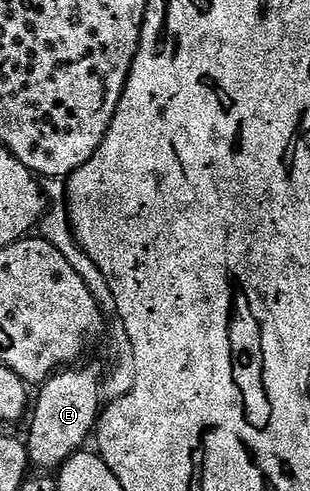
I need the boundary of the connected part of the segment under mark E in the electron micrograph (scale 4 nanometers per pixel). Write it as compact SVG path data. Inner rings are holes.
M67 366L46 379L37 389L38 401L33 401L30 433L24 436L31 465L38 470L58 470L78 452L87 447L86 439L98 427L98 418L104 407L100 372L94 368Z

